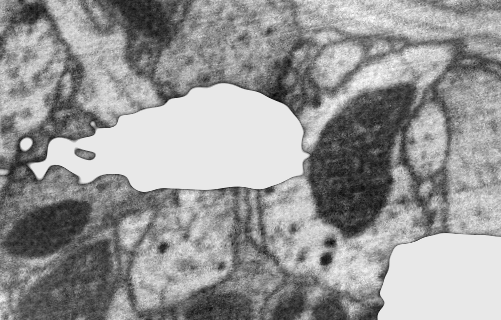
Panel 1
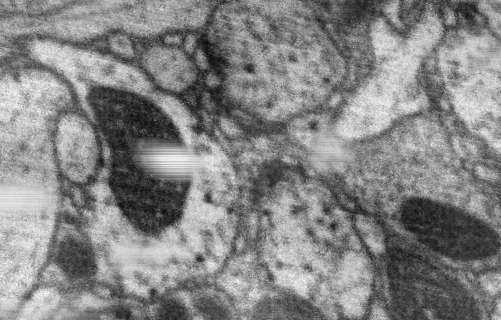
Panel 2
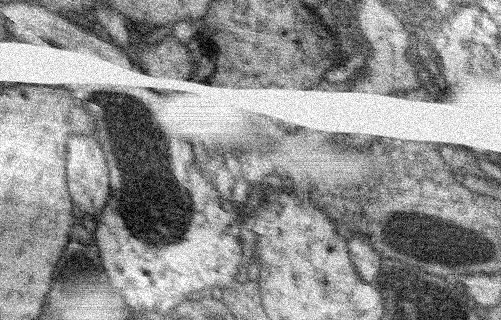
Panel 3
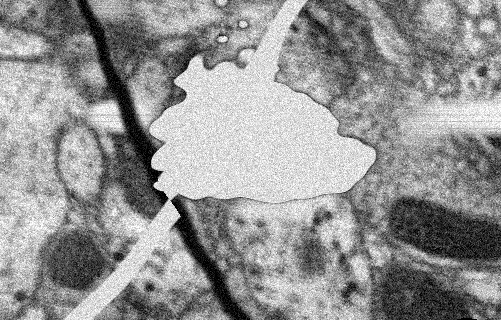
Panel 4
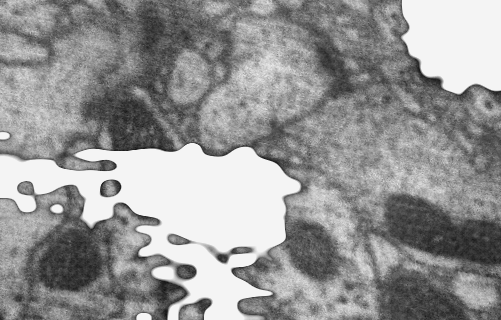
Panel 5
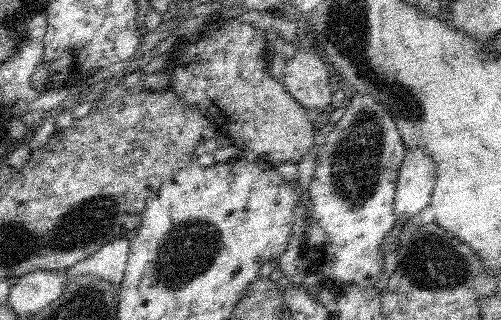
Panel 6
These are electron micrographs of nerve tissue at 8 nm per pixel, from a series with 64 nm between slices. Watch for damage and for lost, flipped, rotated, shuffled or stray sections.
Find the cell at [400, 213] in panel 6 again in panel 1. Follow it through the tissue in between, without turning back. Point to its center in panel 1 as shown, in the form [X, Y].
[424, 144]

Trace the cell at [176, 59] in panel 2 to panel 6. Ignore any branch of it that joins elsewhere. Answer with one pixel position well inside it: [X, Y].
[306, 79]

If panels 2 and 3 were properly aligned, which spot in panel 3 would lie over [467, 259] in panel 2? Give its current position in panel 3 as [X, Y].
[458, 264]

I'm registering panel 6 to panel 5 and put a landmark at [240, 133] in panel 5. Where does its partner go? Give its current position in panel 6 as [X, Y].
[260, 133]

